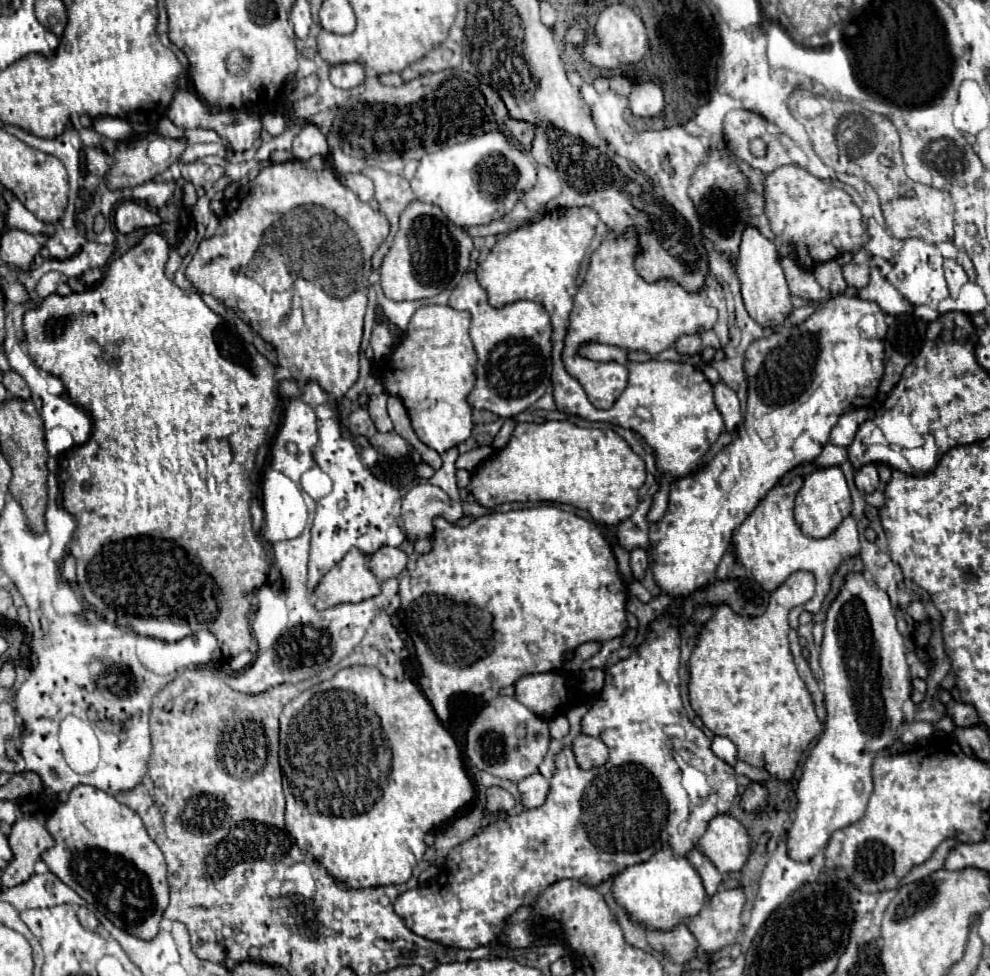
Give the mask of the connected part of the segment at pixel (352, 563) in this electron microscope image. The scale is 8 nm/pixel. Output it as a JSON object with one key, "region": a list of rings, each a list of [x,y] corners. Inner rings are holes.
{"region":[[[351,549],[317,585],[315,607],[327,609],[337,603],[357,603],[379,595],[379,579],[371,573],[367,557]]]}

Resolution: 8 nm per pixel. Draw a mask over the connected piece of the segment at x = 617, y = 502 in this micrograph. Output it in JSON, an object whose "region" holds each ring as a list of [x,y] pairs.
{"region":[[[571,421],[519,423],[509,443],[473,471],[471,493],[483,507],[503,501],[553,501],[589,511],[601,523],[617,525],[635,513],[645,477],[645,461],[611,429],[577,427]]]}

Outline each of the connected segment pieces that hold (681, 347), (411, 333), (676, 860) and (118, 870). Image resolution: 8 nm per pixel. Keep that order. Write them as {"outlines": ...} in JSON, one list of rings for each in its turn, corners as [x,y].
{"outlines":[[[[691,333],[691,335],[681,335],[675,343],[677,351],[681,353],[695,353],[701,349],[701,333]]],[[[425,305],[415,311],[415,315],[409,321],[409,327],[405,331],[405,339],[393,349],[393,353],[383,361],[381,367],[381,381],[389,395],[399,397],[403,405],[407,407],[407,413],[411,417],[411,425],[417,433],[417,437],[429,445],[431,449],[445,453],[451,447],[457,447],[459,443],[467,441],[473,431],[473,407],[469,405],[467,397],[475,387],[477,381],[477,353],[473,349],[471,337],[469,337],[469,325],[471,325],[471,313],[469,311],[457,311],[449,305]]],[[[667,845],[659,849],[649,861],[631,865],[613,879],[615,901],[647,929],[673,929],[685,917],[697,915],[707,899],[703,881],[687,857],[675,857]]],[[[77,785],[69,793],[67,801],[55,807],[45,827],[55,839],[55,845],[47,849],[41,855],[41,859],[47,863],[53,875],[57,875],[65,885],[69,885],[79,897],[83,897],[99,913],[103,913],[115,927],[141,939],[151,939],[157,935],[161,915],[169,903],[167,869],[161,849],[147,835],[141,817],[133,809],[121,805],[113,795],[101,789],[95,789],[91,785]]]]}

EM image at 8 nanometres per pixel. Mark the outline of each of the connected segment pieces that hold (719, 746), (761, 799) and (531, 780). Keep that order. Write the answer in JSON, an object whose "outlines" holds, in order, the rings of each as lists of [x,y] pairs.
{"outlines":[[[[715,737],[713,743],[711,743],[711,751],[713,751],[719,759],[723,759],[725,763],[729,763],[729,765],[735,765],[735,761],[737,761],[735,745],[733,745],[727,737]]],[[[749,785],[747,791],[743,793],[743,799],[741,799],[741,807],[745,811],[755,811],[755,809],[761,809],[761,805],[765,803],[767,799],[767,791],[761,787],[761,785]]],[[[539,773],[537,775],[529,775],[529,777],[525,777],[525,779],[519,781],[519,793],[521,793],[523,805],[527,809],[533,809],[533,807],[543,805],[549,789],[551,789],[549,779],[545,779]]]]}

